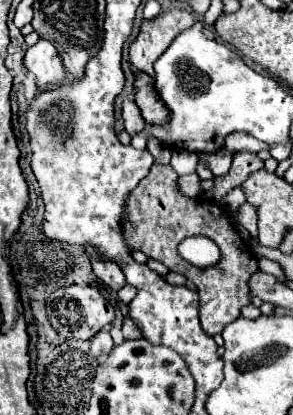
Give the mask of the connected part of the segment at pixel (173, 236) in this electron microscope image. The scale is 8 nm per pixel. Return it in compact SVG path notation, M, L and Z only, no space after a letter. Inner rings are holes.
M154 163L150 173L130 191L124 205L122 235L130 251L142 251L148 259L164 263L170 271L190 279L200 295L200 325L206 335L214 337L240 317L240 309L250 303L248 279L258 271L256 257L248 243L236 235L236 221L232 211L210 199L194 199L180 195L176 187L178 173L170 165ZM188 237L208 237L220 249L220 261L210 267L196 267L180 257L178 245Z

